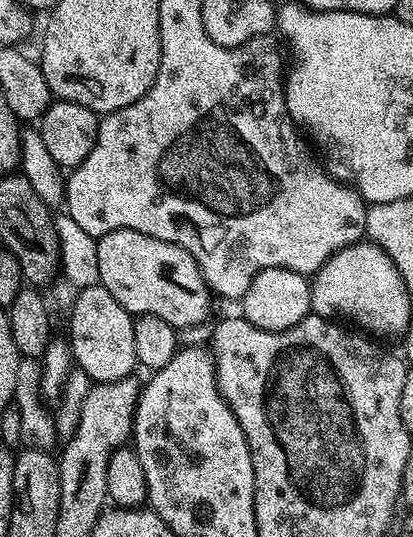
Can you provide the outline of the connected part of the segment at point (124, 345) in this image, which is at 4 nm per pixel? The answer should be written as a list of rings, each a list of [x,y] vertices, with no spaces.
[[[93,283],[85,289],[79,288],[78,298],[72,307],[68,322],[70,322],[70,338],[68,344],[77,368],[87,374],[94,383],[103,381],[119,381],[135,372],[136,342],[132,340],[134,317],[102,284]]]

